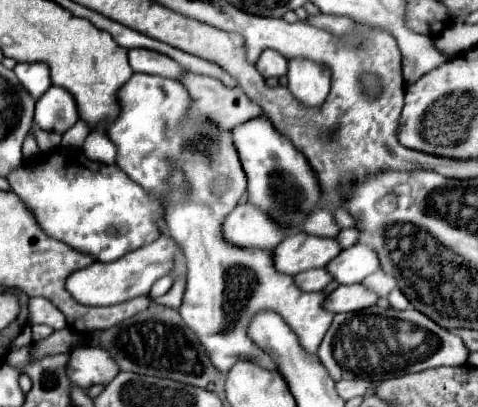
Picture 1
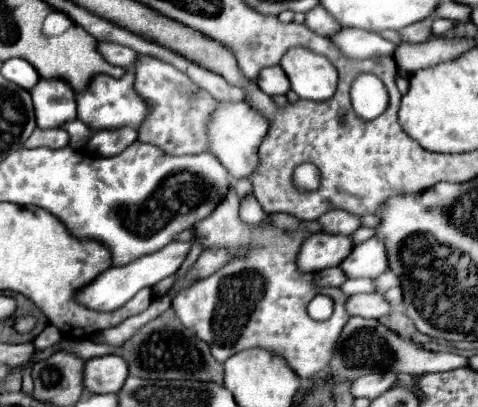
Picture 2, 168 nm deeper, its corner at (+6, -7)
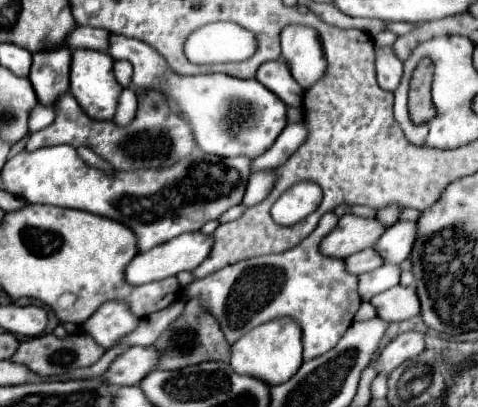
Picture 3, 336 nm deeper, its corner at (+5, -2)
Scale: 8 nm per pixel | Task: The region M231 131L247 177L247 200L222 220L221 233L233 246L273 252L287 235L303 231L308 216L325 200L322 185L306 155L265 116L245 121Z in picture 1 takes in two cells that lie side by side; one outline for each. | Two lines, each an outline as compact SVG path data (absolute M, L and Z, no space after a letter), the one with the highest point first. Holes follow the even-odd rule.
M265 116L245 121L231 131L247 177L246 202L264 210L267 217L290 233L302 232L308 216L325 200L322 185L306 155L288 137L279 133Z
M248 202L236 208L222 220L221 233L225 242L242 249L271 251L285 240L289 230L279 227L264 210L256 209Z

